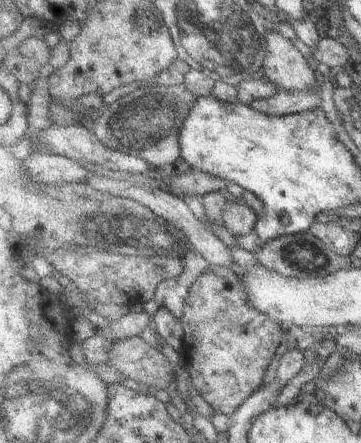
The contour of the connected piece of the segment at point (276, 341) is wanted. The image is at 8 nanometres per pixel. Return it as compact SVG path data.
M225 266L211 269L191 288L181 322L193 384L215 412L231 417L259 391L273 359L277 357L284 329L281 323L259 311L250 300L246 283L237 269Z

